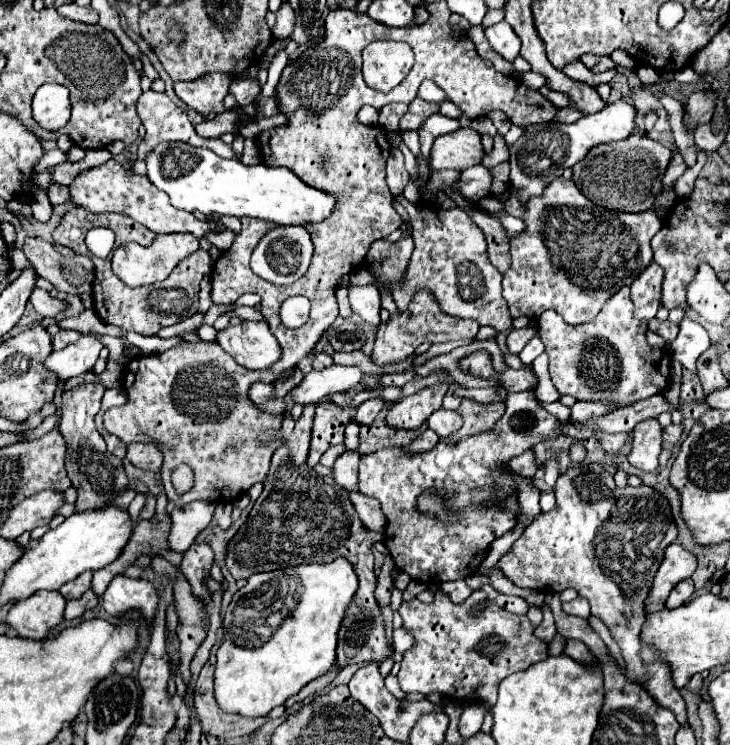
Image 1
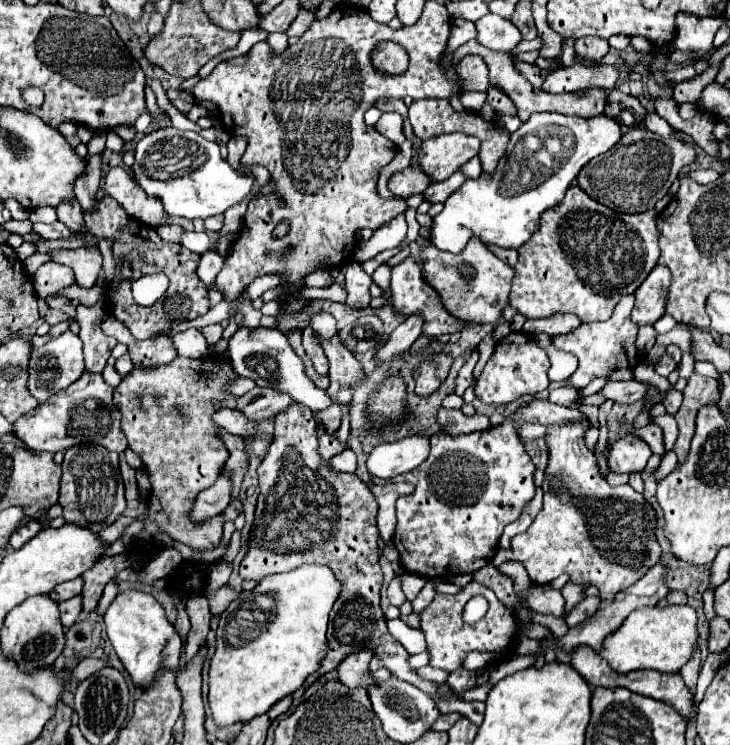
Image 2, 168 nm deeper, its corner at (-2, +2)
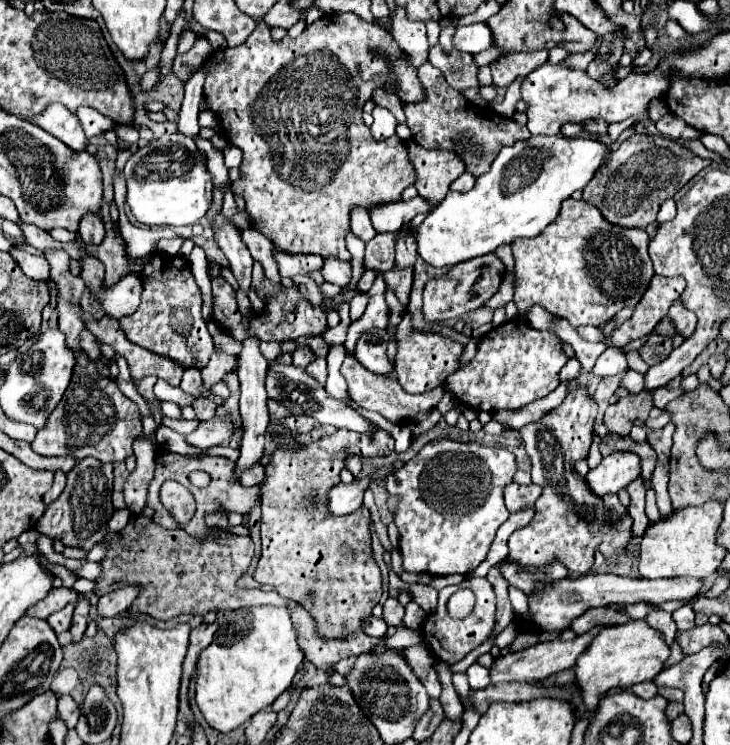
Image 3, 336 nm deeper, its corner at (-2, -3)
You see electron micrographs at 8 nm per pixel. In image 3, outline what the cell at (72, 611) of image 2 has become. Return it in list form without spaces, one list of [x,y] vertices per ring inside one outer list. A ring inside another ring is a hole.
[[[67,605],[67,607],[63,607],[63,609],[59,609],[59,611],[55,611],[53,615],[49,615],[47,617],[47,623],[51,625],[51,629],[59,635],[59,633],[63,633],[63,631],[67,631],[69,627],[71,627],[71,619],[73,619],[73,609],[75,609],[75,605]]]

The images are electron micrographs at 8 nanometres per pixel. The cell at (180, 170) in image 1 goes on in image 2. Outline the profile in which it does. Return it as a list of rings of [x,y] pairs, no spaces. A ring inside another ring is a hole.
[[[163,128],[145,134],[135,148],[133,174],[143,190],[151,196],[163,200],[167,214],[183,218],[209,218],[225,214],[227,208],[239,204],[241,200],[257,200],[275,194],[275,180],[269,178],[259,192],[253,192],[255,176],[239,174],[233,166],[221,158],[219,146],[201,138],[195,132],[185,132],[177,128]]]

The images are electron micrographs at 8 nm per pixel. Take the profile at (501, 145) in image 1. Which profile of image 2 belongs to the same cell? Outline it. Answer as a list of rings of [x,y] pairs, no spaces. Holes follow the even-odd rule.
[[[478,156],[472,158],[469,162],[461,166],[461,170],[467,174],[467,178],[476,179],[482,173],[482,166]]]

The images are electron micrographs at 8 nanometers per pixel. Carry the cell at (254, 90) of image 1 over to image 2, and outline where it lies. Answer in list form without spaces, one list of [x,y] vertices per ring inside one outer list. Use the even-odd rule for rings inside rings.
[[[269,34],[267,42],[271,44],[271,50],[275,56],[279,56],[287,48],[287,36],[285,34]]]

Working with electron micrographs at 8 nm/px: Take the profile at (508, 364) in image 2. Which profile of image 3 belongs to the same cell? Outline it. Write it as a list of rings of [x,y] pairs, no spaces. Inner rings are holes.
[[[515,317],[477,341],[475,357],[445,379],[449,393],[475,411],[519,409],[549,395],[559,385],[559,371],[567,363],[563,341],[551,331],[533,329],[527,319]]]

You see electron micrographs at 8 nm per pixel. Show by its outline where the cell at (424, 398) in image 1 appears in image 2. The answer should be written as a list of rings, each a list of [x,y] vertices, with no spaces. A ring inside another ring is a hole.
[[[439,354],[435,358],[429,358],[427,362],[423,362],[417,368],[417,386],[415,386],[415,394],[419,398],[429,398],[433,392],[437,392],[441,388],[441,384],[445,382],[449,368],[451,368],[453,360],[447,354]]]

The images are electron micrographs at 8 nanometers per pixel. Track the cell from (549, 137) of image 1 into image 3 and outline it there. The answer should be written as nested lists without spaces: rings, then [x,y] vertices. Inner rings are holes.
[[[537,135],[525,143],[503,147],[491,165],[491,171],[481,175],[471,191],[449,191],[443,203],[439,203],[417,227],[419,257],[433,267],[453,267],[461,261],[495,251],[499,243],[505,245],[513,243],[517,237],[539,235],[551,221],[555,221],[561,203],[571,197],[573,191],[583,189],[593,179],[603,157],[607,155],[611,155],[611,151],[601,141],[569,139],[563,135]],[[517,161],[527,163],[539,173],[531,183],[509,191],[511,177],[517,175]],[[487,217],[489,227],[485,223]]]

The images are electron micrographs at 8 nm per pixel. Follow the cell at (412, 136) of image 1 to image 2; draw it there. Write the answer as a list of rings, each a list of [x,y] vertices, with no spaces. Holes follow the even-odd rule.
[[[387,100],[387,102],[377,102],[377,108],[381,108],[383,112],[399,112],[403,118],[407,118],[407,106],[403,104],[403,100]]]

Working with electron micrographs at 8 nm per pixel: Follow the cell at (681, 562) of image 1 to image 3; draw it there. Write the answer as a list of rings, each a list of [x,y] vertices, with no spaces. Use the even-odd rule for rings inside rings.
[[[601,627],[591,629],[585,635],[579,635],[573,641],[551,641],[551,643],[537,643],[533,647],[527,647],[523,651],[517,653],[507,653],[505,657],[499,657],[493,661],[491,665],[491,685],[497,685],[499,681],[525,681],[525,683],[535,683],[535,681],[543,681],[549,675],[569,669],[575,665],[577,657],[587,649],[587,645],[591,643],[591,639],[595,637],[595,633],[599,633]]]

